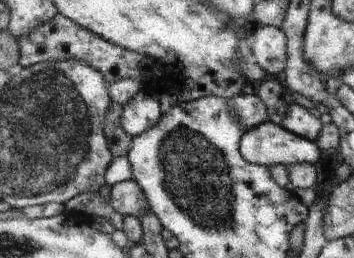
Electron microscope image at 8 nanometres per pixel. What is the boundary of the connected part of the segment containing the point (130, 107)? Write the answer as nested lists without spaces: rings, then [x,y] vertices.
[[[144,90],[126,102],[123,108],[121,124],[133,137],[157,126],[157,122],[161,122],[161,117],[164,115],[161,112],[159,99],[152,98]]]

